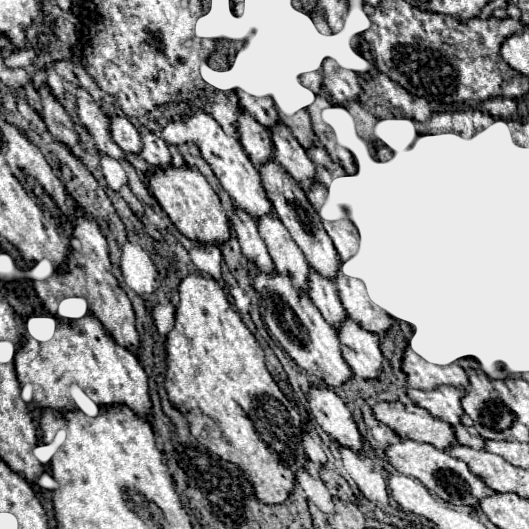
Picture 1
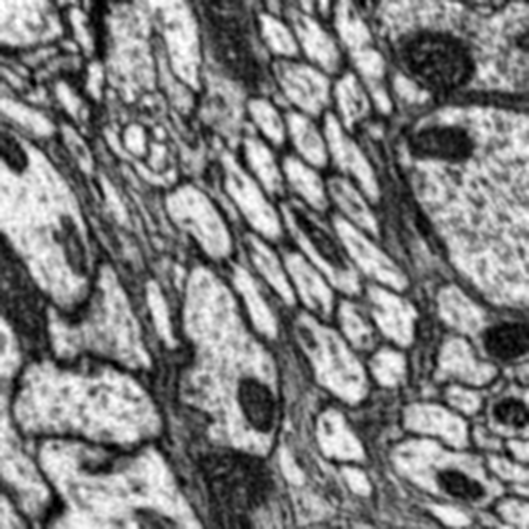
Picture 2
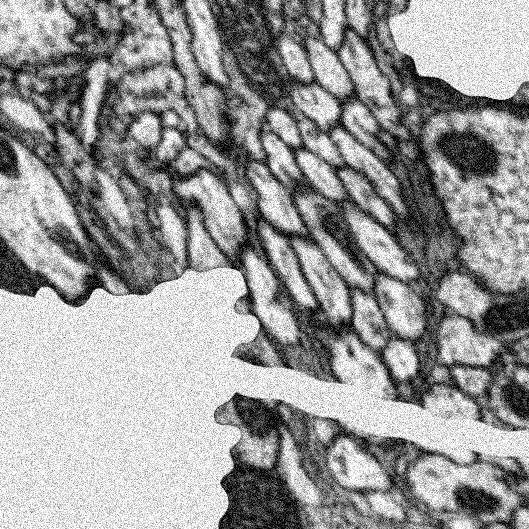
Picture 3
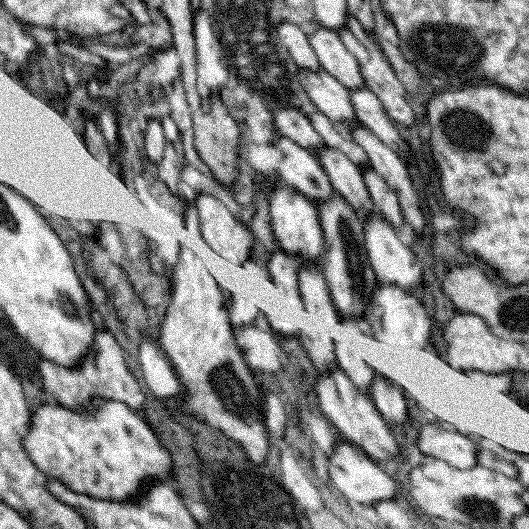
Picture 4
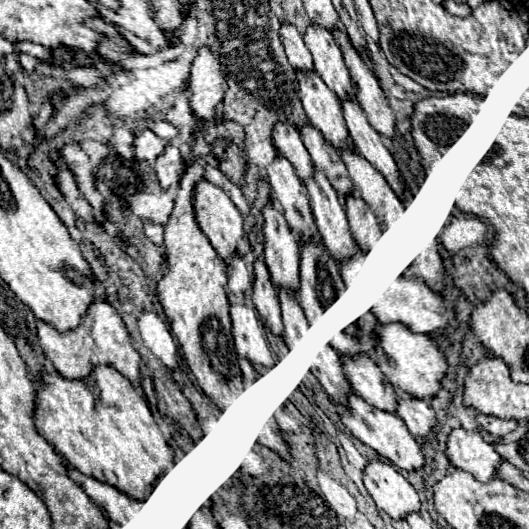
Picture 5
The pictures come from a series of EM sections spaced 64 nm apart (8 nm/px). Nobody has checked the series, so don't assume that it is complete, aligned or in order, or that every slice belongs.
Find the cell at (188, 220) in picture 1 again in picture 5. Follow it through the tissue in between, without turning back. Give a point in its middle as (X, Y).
(223, 225)

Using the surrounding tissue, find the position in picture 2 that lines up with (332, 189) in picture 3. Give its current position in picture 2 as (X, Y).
(330, 216)

